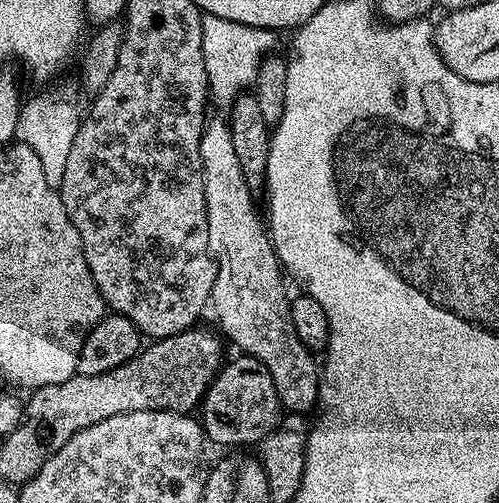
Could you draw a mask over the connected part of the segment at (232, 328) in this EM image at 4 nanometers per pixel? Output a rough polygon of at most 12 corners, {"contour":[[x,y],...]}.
{"contour":[[227,121],[200,141],[210,299],[288,412],[317,405],[313,351]]}

